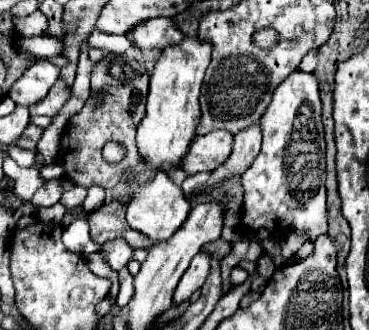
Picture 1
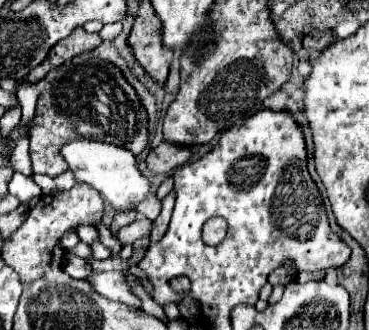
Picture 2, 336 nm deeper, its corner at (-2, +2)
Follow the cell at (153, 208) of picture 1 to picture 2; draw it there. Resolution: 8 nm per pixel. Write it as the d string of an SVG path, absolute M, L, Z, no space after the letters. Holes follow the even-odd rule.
M74 140L70 144L64 144L60 148L62 158L74 172L74 178L78 184L88 184L90 188L96 188L104 200L108 200L116 210L130 210L134 208L140 200L148 196L150 182L140 174L136 160L132 152L114 146L114 144L104 144L96 140Z

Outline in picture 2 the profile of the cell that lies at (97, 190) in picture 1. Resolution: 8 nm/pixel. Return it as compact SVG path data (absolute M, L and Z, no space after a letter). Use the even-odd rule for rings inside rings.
M66 170L64 174L56 176L56 178L50 178L50 176L44 176L44 174L34 174L32 178L44 190L44 194L60 194L60 192L64 192L64 190L68 190L76 184L70 170Z

